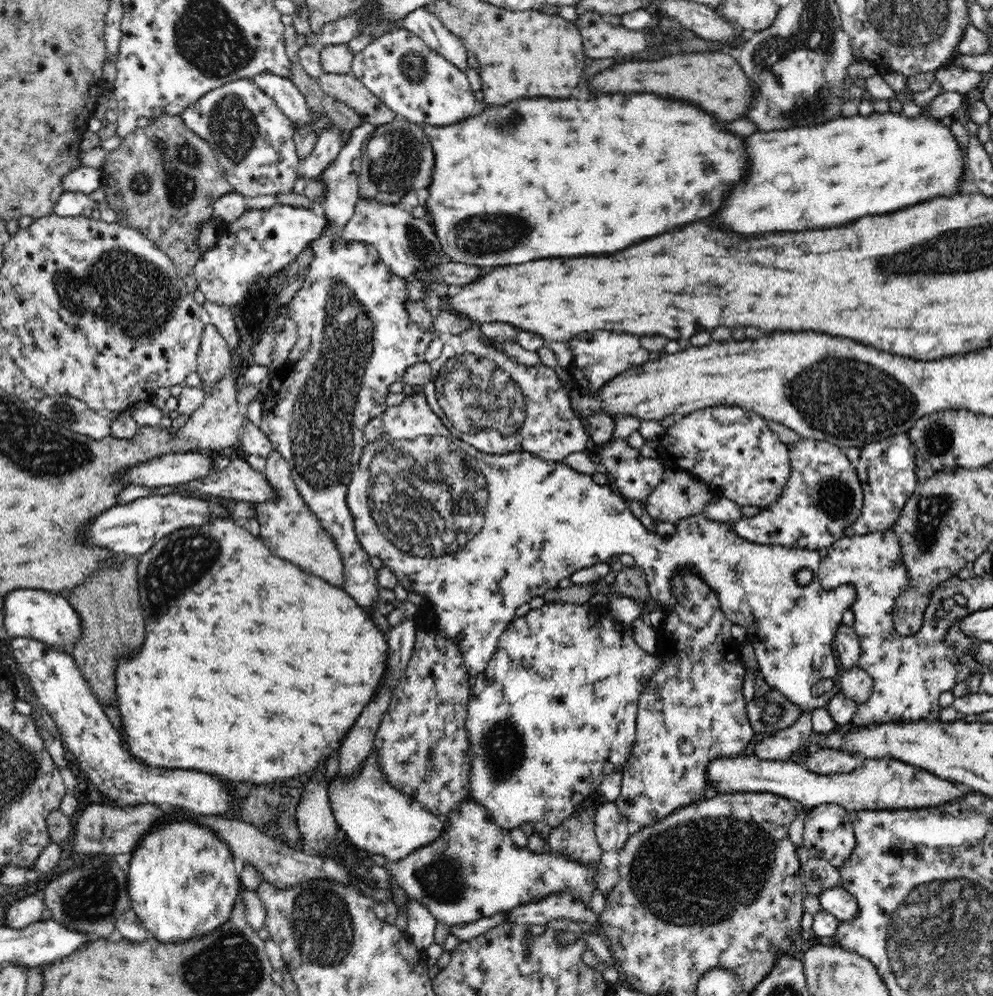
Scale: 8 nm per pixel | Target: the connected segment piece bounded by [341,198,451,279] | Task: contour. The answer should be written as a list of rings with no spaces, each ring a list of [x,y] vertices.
[[[359,198],[352,218],[345,224],[343,240],[362,241],[377,250],[382,263],[399,278],[410,279],[419,269],[434,269],[440,264],[450,263],[442,251],[440,239],[427,219],[416,218],[401,210],[398,205],[384,204],[375,200]]]

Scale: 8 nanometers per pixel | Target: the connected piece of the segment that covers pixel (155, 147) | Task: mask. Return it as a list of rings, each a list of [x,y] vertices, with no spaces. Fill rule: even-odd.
[[[163,114],[123,138],[116,150],[106,154],[102,169],[104,202],[115,213],[115,222],[140,232],[150,232],[143,235],[168,256],[178,258],[174,264],[178,266],[179,276],[194,278],[194,266],[202,258],[197,242],[186,244],[194,234],[190,234],[190,238],[188,234],[178,234],[178,238],[172,240],[172,234],[154,232],[170,232],[168,228],[172,226],[168,226],[168,220],[174,224],[172,220],[182,222],[182,218],[188,226],[196,226],[198,230],[200,222],[213,218],[214,202],[228,192],[235,192],[208,142],[190,130],[181,115]],[[156,218],[160,218],[164,226],[156,226]]]

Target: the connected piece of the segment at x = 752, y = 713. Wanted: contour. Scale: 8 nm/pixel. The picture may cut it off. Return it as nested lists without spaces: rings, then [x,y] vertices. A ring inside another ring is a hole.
[[[770,688],[765,695],[746,701],[746,715],[759,735],[780,732],[794,724],[801,714],[800,707],[776,689]]]

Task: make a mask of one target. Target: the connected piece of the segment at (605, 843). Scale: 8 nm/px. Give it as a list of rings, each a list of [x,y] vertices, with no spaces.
[[[607,802],[595,813],[595,837],[606,852],[619,851],[628,840],[628,822],[615,803]]]

